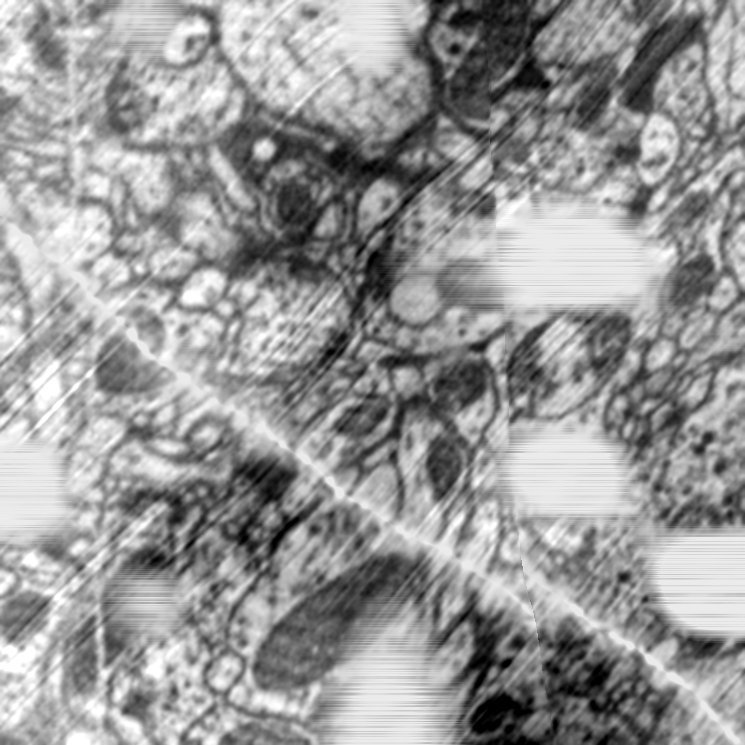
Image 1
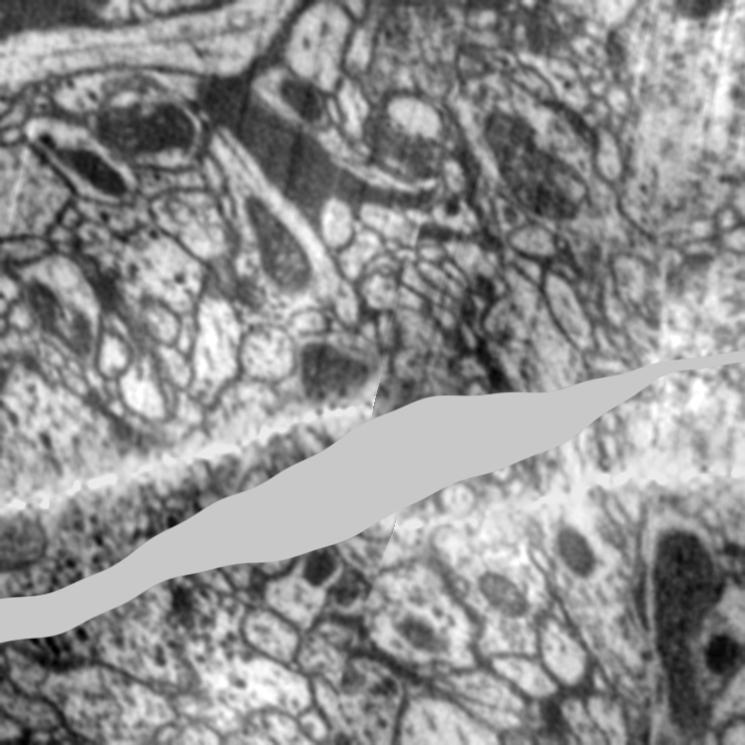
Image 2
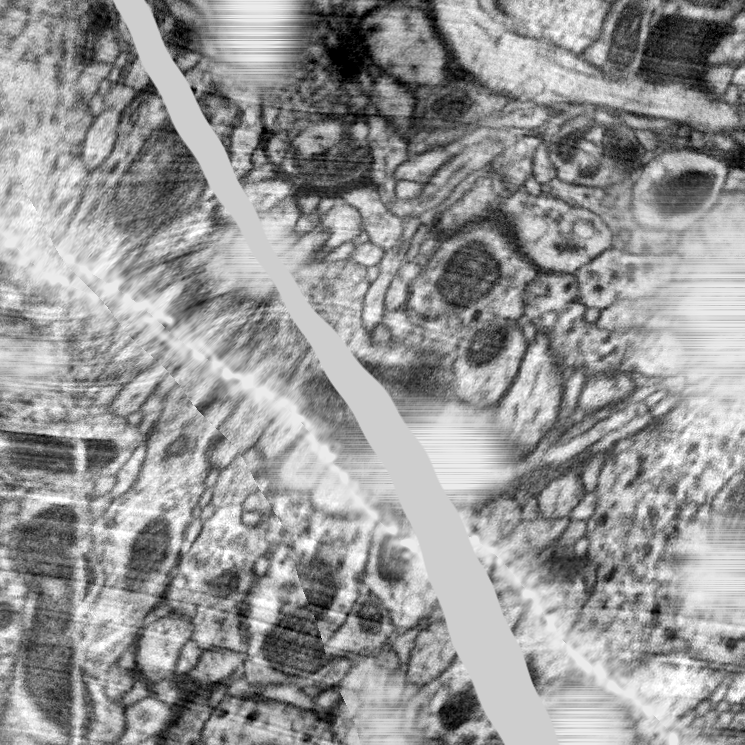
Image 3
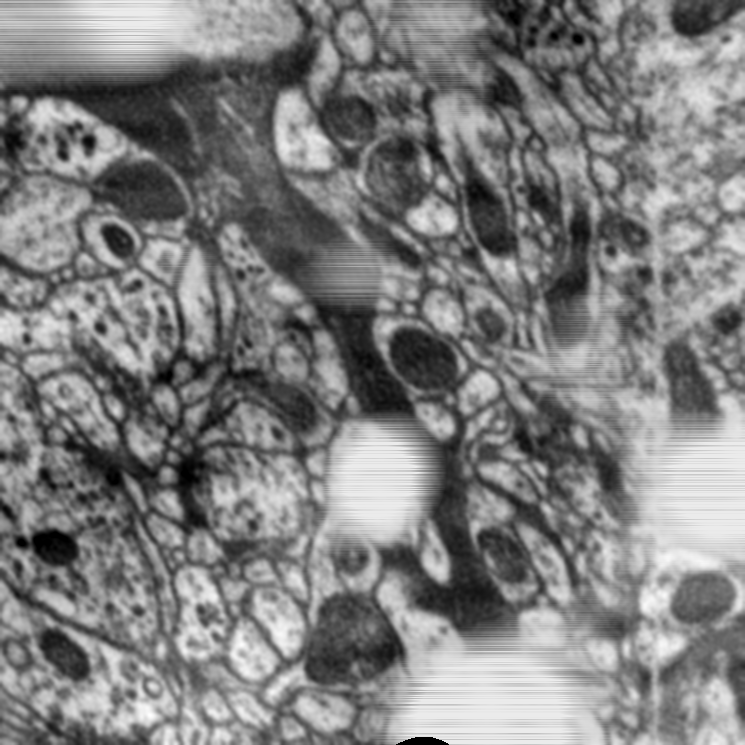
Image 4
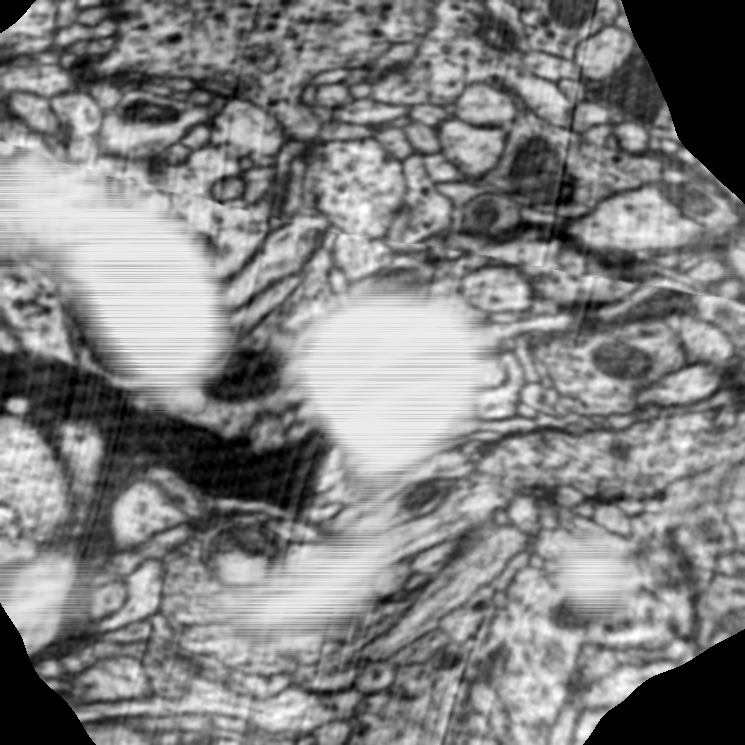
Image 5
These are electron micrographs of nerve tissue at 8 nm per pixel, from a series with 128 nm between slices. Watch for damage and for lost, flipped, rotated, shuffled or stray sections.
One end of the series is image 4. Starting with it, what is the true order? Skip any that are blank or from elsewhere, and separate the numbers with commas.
4, 5, 2, 3, 1

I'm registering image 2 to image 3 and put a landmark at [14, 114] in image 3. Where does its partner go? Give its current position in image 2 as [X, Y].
[707, 138]

